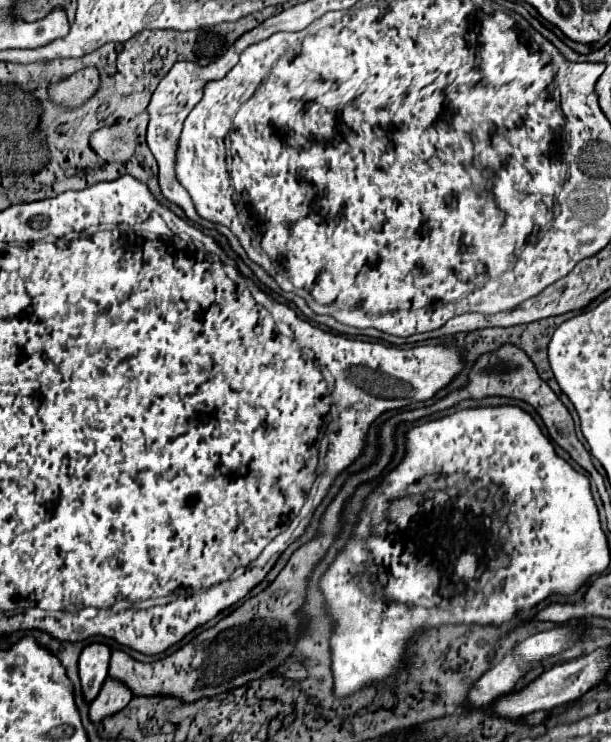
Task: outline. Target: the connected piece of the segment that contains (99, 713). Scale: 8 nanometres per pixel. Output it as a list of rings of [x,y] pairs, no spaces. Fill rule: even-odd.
[[[107,680],[97,700],[93,700],[93,704],[89,706],[89,720],[93,724],[103,722],[107,716],[113,716],[119,710],[123,710],[131,698],[133,696],[129,694],[129,688],[125,688],[123,684],[117,684],[115,680]]]

